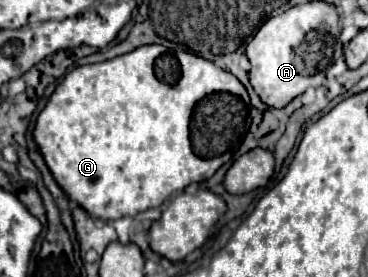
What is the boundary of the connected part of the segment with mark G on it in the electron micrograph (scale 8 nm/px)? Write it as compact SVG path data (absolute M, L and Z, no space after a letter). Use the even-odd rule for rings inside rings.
M150 44L106 62L74 68L48 98L44 110L36 118L32 134L38 152L66 196L92 218L118 220L158 208L174 192L182 192L192 182L208 180L222 164L230 162L250 130L250 126L246 128L250 110L238 110L238 106L249 107L250 98L236 76L190 52ZM226 114L230 120L222 132L216 132L206 124L212 118L224 120Z

